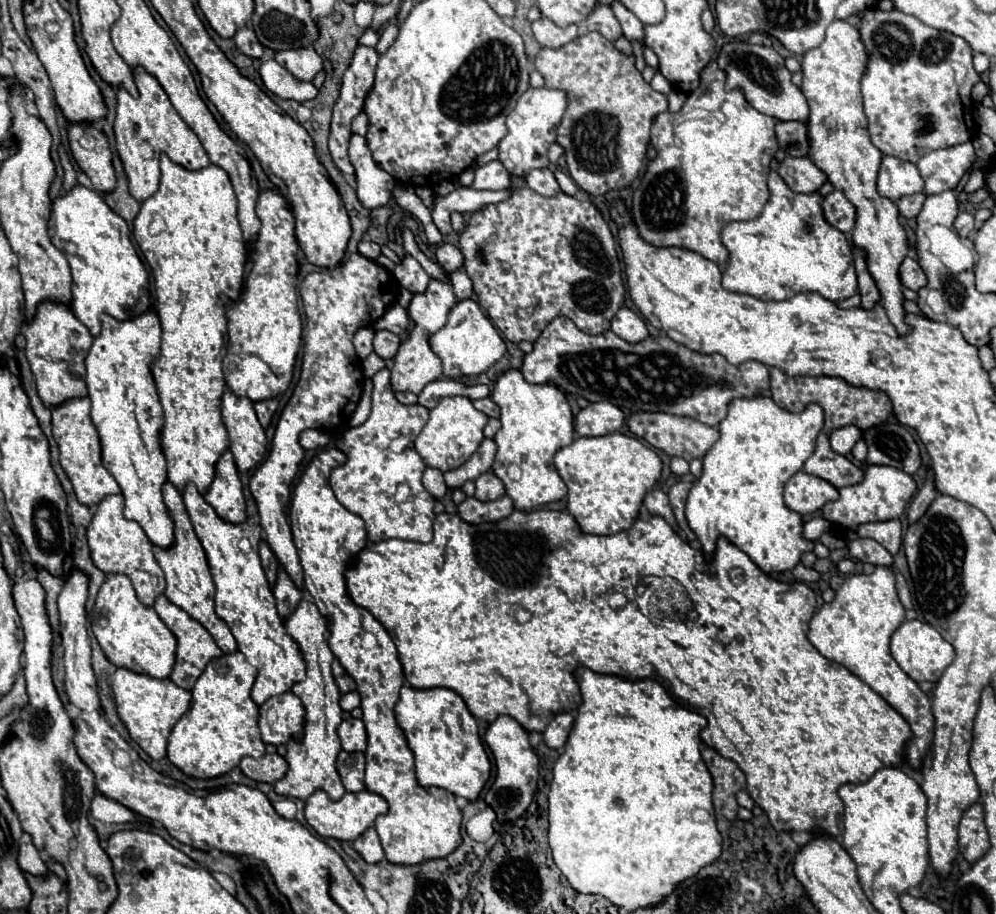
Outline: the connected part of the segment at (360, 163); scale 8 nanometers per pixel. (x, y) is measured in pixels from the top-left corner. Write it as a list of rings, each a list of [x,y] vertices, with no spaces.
[[[352,135],[350,139],[350,161],[356,169],[356,191],[362,205],[366,205],[366,209],[386,205],[392,197],[396,181],[384,169],[378,167],[362,135]]]

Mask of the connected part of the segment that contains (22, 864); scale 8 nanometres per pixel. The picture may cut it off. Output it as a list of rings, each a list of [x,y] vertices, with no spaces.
[[[24,833],[20,839],[20,851],[18,851],[18,867],[24,873],[30,873],[34,877],[44,877],[48,873],[46,863],[40,859],[38,849],[32,845],[30,835]]]

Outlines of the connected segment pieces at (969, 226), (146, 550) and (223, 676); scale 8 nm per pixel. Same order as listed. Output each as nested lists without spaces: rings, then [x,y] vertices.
[[[958,213],[956,221],[954,221],[954,227],[956,227],[956,231],[958,231],[960,237],[968,237],[968,233],[976,229],[974,215],[970,215],[970,213]]]
[[[110,495],[96,505],[94,519],[86,531],[90,557],[102,573],[130,577],[140,603],[146,607],[152,607],[156,597],[162,595],[166,589],[164,573],[152,555],[152,543],[146,537],[146,533],[142,531],[142,527],[136,521],[126,519],[122,511],[124,511],[124,497],[122,495]]]
[[[240,651],[222,655],[204,669],[192,687],[192,703],[168,737],[168,759],[188,777],[214,779],[232,771],[242,757],[262,757],[264,743],[258,729],[258,705],[250,699],[256,669]]]

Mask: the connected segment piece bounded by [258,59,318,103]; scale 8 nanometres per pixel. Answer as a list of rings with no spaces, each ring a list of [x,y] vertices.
[[[268,59],[258,69],[262,83],[270,93],[274,93],[280,99],[294,99],[298,103],[310,101],[316,97],[316,87],[312,83],[296,79],[290,71],[280,67],[274,59]]]

